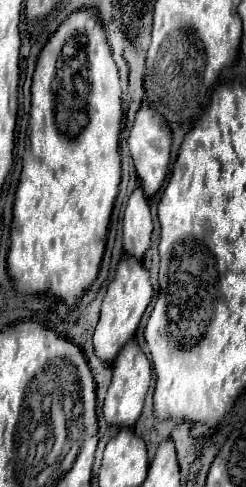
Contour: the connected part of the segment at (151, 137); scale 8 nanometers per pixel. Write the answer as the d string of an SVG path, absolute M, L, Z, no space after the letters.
M142 105L140 107L140 111L136 115L136 121L134 121L134 127L130 131L130 137L128 137L128 147L130 147L132 161L134 161L134 167L138 171L140 185L142 185L144 193L148 197L156 195L158 189L162 187L166 175L168 175L170 149L172 149L172 133L170 133L170 127L166 125L166 121L150 105Z

